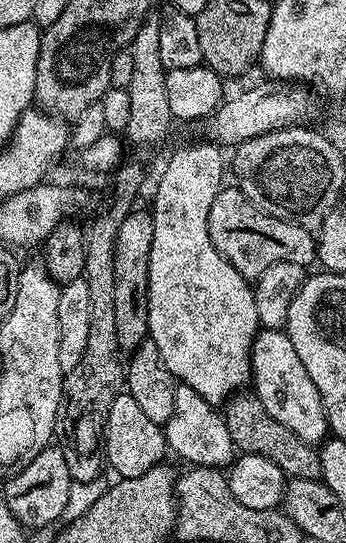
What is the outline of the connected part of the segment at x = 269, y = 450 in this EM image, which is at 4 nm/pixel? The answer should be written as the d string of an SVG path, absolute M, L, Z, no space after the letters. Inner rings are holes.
M237 394L223 405L226 430L230 430L230 438L235 442L241 453L253 452L262 454L262 458L270 458L285 474L292 479L310 478L317 480L321 477L321 458L319 451L313 445L302 442L298 434L286 430L275 418L270 418L266 406L254 394Z

